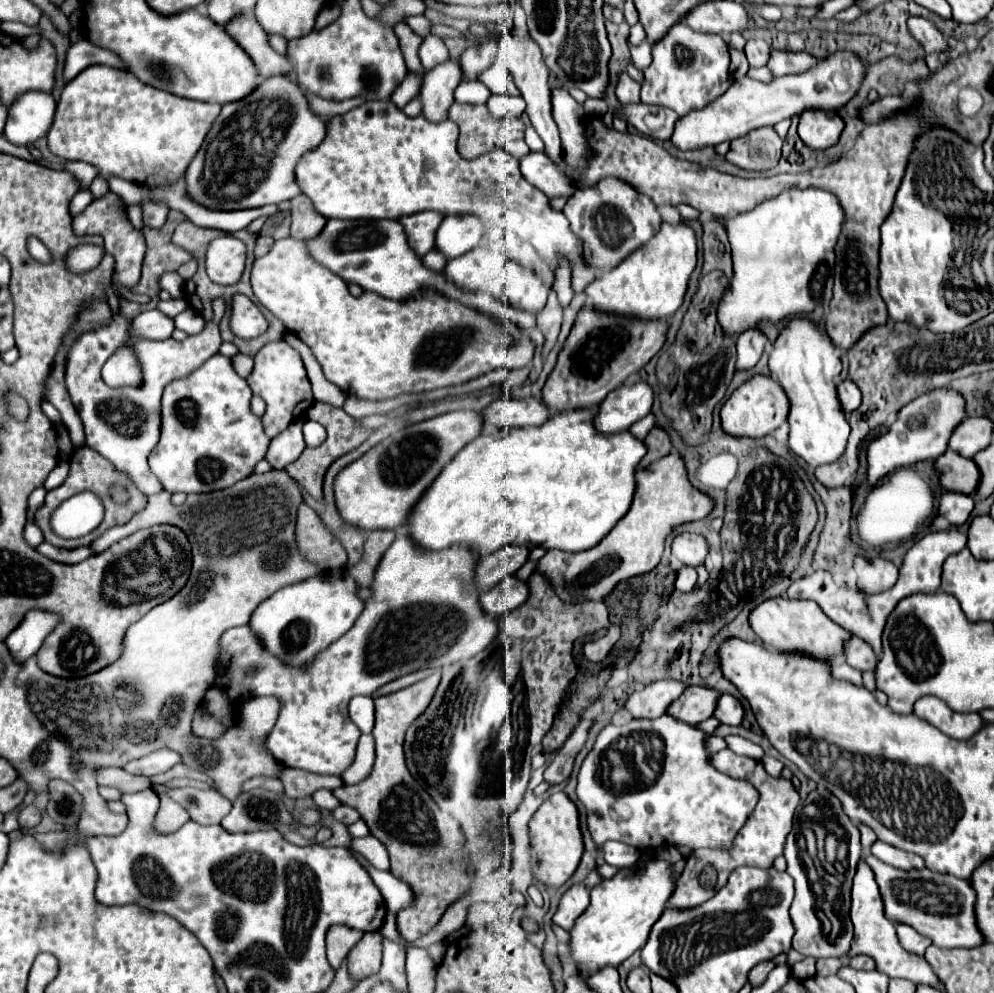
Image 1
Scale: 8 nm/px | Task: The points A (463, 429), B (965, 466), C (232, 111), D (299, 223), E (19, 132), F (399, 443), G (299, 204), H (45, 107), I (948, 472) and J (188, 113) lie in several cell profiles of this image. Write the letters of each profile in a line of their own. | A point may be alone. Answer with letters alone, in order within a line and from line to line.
A F
B I
C
D G
E H
J

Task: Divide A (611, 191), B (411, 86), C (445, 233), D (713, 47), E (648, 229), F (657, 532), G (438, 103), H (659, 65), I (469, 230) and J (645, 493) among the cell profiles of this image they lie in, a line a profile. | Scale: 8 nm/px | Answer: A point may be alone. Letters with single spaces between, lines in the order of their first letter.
A E
B
C I
D H
F J
G

